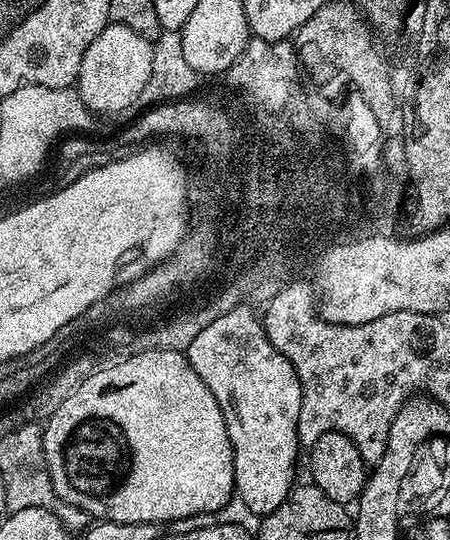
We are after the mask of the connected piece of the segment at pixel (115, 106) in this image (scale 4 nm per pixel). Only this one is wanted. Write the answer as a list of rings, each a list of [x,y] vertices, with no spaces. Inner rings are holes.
[[[110,21],[91,40],[91,48],[83,52],[83,64],[79,64],[79,76],[75,83],[77,95],[94,115],[117,114],[125,110],[136,98],[143,95],[145,85],[153,74],[153,46],[148,37],[123,24]]]

